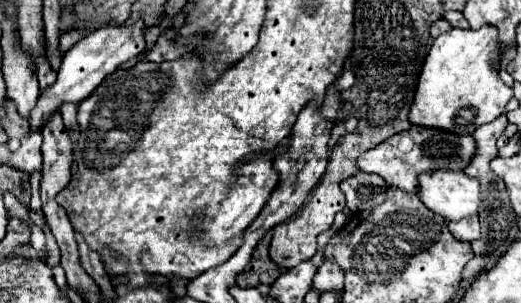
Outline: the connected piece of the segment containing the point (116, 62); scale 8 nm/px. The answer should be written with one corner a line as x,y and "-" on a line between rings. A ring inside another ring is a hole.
127,20
123,24
107,24
107,26
91,32
83,40
79,40
71,50
65,52
61,68
57,72
57,82
41,94
39,104
35,106
35,114
31,114
33,130
41,128
43,122
47,122
47,116
57,112
63,102
79,104
87,94
91,94
95,90
95,86
99,86
99,82
103,82
103,78
107,74
117,70
121,64
137,60
137,56
143,50
145,50
143,20
135,20
135,22

